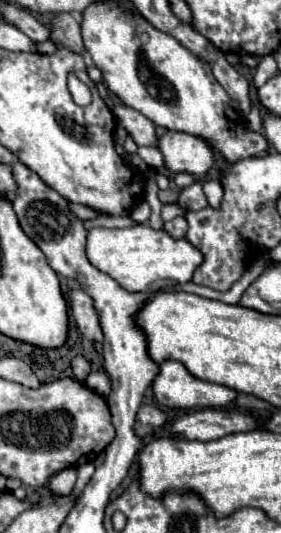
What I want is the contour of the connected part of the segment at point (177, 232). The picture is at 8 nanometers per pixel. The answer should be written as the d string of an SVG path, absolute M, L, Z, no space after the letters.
M176 217L176 219L168 221L168 223L164 223L164 231L174 239L182 239L186 235L186 231L188 231L188 223L186 223L184 217Z

